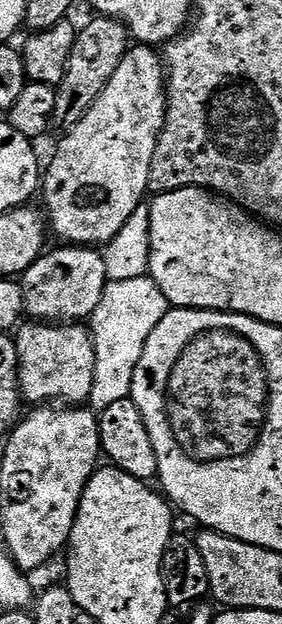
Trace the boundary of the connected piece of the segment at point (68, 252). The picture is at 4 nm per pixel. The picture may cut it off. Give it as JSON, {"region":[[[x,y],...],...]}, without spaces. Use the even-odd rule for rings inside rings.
{"region":[[[93,246],[57,247],[61,248],[46,251],[20,277],[26,313],[37,322],[88,321],[107,283],[104,255]]]}

